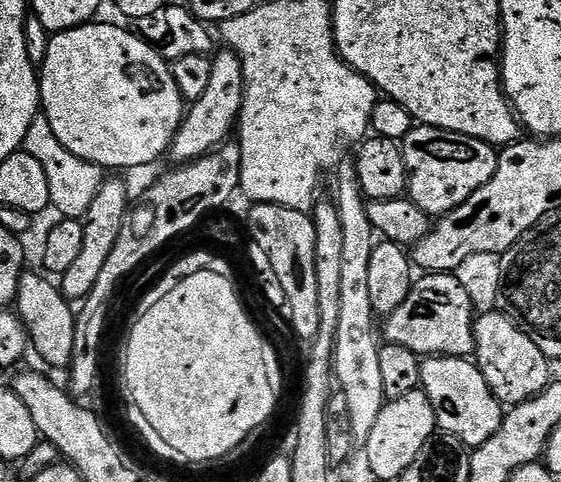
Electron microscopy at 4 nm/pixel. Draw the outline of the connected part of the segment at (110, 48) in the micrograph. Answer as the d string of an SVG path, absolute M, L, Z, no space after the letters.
M86 23L74 29L65 29L61 33L54 33L50 36L49 46L45 62L39 67L39 80L41 82L41 109L47 123L51 123L51 131L55 131L55 139L71 151L71 155L79 155L87 163L100 165L106 171L112 169L141 169L144 165L149 165L152 161L157 161L160 157L164 158L169 152L170 145L173 144L173 137L177 134L183 114L186 112L186 102L181 100L179 87L175 87L173 70L163 58L149 44L145 38L136 32L128 33L125 29L120 29L117 25L97 25L98 23Z

